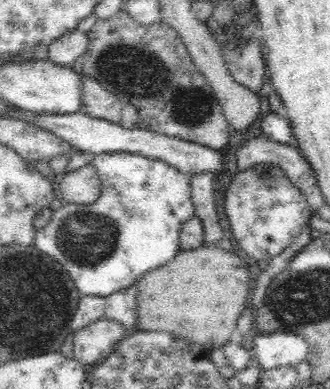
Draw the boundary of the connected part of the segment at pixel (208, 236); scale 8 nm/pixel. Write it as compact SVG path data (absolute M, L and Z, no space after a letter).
M197 172L190 176L191 203L193 214L199 218L204 229L204 243L209 246L221 241L223 230L219 225L215 212L215 196L213 195L213 173Z

